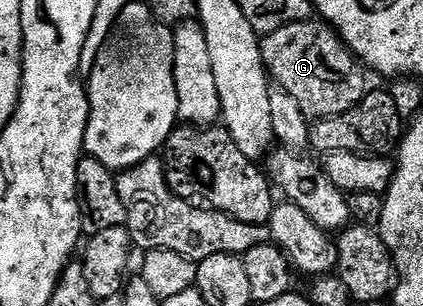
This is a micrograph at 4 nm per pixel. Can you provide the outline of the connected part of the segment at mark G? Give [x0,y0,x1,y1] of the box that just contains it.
[261,20,368,120]

